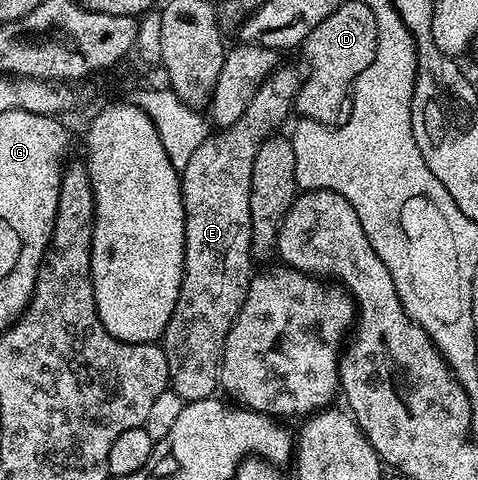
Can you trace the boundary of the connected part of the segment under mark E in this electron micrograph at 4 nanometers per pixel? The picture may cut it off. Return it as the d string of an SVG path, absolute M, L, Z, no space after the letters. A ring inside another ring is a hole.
M276 65L267 81L257 88L253 100L241 112L241 116L232 126L220 129L219 134L212 133L203 141L201 148L193 152L189 164L181 172L183 184L183 207L185 208L185 256L183 257L183 279L173 316L165 328L161 345L167 361L167 381L170 389L183 398L184 403L196 402L212 397L220 389L219 365L223 359L225 340L229 328L233 328L241 304L245 304L247 290L253 277L253 259L251 256L251 221L249 220L249 192L253 176L253 160L257 148L276 133L275 130L292 113L295 97L301 81L300 71L291 66Z

